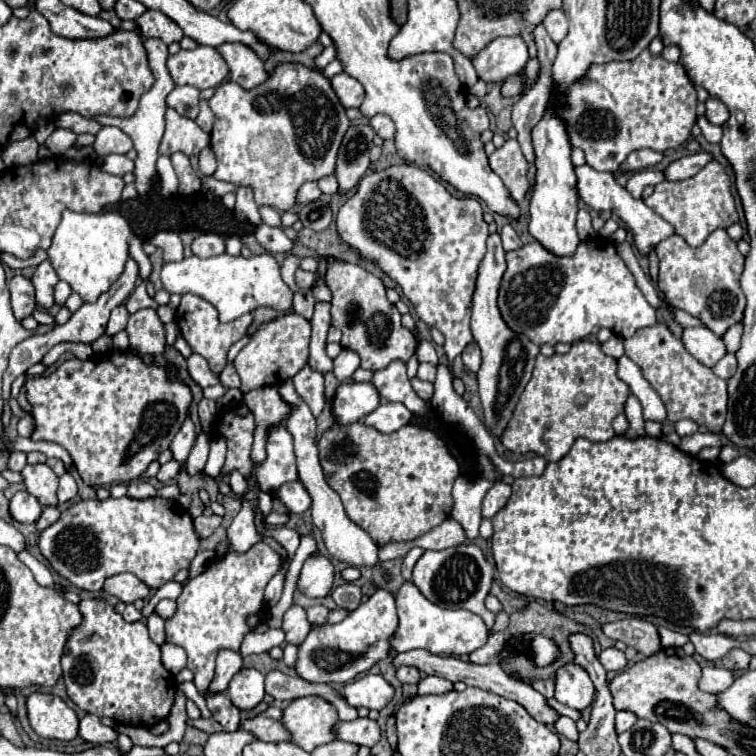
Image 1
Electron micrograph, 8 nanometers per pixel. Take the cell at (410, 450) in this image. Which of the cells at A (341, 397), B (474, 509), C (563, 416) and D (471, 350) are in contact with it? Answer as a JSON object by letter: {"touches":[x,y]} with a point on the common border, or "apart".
{"A":{"touches":[348,424]},"B":{"touches":[451,495]},"C":"apart","D":"apart"}

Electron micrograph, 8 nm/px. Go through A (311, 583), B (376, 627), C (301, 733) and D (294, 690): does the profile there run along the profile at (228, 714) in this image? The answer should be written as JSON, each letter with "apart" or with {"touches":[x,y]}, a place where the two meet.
{"A":"apart","B":"apart","C":"apart","D":"apart"}

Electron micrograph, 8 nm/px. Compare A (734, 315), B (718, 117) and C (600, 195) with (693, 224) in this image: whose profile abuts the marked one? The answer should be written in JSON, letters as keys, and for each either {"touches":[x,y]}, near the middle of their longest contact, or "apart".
{"A":{"touches":[702,242]},"B":"apart","C":{"touches":[659,215]}}

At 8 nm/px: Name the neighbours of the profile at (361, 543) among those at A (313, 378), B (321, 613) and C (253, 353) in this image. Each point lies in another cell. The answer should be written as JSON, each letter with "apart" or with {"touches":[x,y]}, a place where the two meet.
{"A":{"touches":[302,398]},"B":"apart","C":{"touches":[284,381]}}

